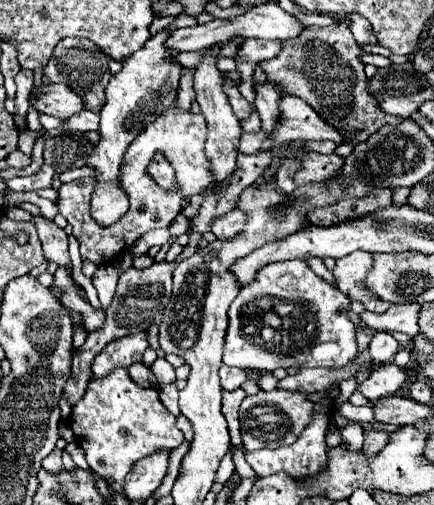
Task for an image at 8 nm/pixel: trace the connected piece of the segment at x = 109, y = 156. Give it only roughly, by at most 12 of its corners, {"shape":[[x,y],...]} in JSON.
{"shape":[[152,35],[106,87],[92,213],[128,211],[118,191],[126,147],[176,101],[182,65]]}

